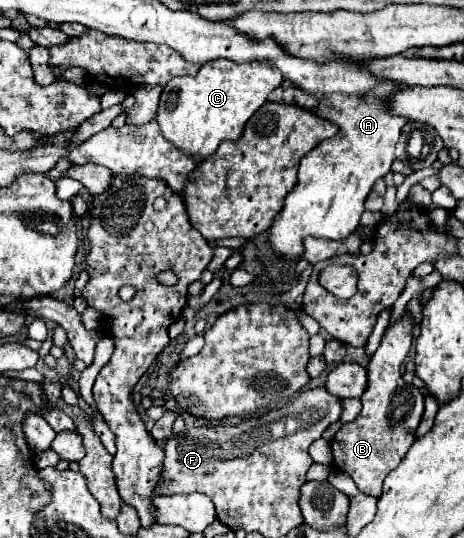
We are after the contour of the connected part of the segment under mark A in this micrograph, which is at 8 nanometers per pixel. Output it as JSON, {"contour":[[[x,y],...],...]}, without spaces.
{"contour":[[[378,83],[368,95],[324,95],[318,99],[316,115],[338,125],[338,133],[312,149],[298,169],[298,183],[288,193],[284,209],[270,227],[270,245],[280,249],[284,269],[302,257],[302,239],[306,235],[322,239],[346,239],[358,227],[364,213],[364,201],[374,183],[390,171],[394,145],[408,119],[394,115],[386,101],[394,83]]]}

